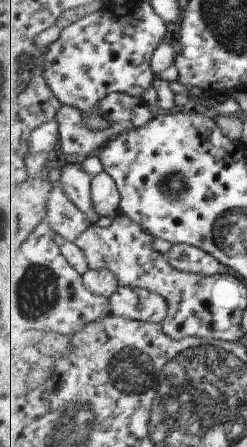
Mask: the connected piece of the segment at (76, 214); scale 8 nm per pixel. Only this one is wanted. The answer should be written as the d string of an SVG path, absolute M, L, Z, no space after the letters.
M56 176L48 196L46 222L65 241L74 244L92 225L88 216L66 195L62 182Z

